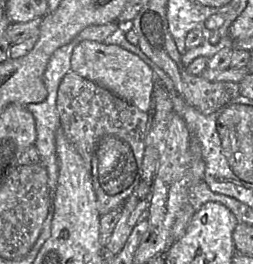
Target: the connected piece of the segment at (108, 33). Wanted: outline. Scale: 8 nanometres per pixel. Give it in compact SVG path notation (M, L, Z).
M116 22L104 25L92 25L85 28L78 34L77 44L83 40L103 42L105 44L118 45L136 55L138 55L145 63L147 63L154 71L159 68L153 63L137 45L131 44L126 38L126 32L132 28L132 24L118 24Z

